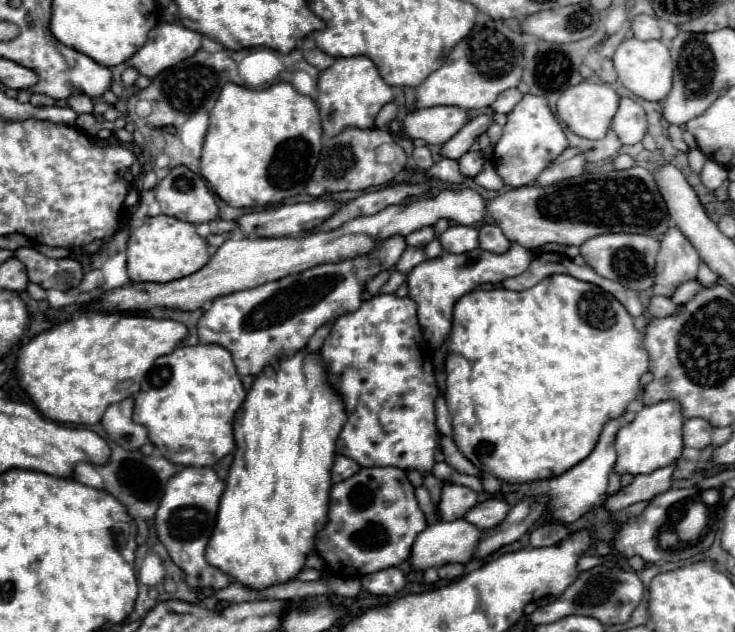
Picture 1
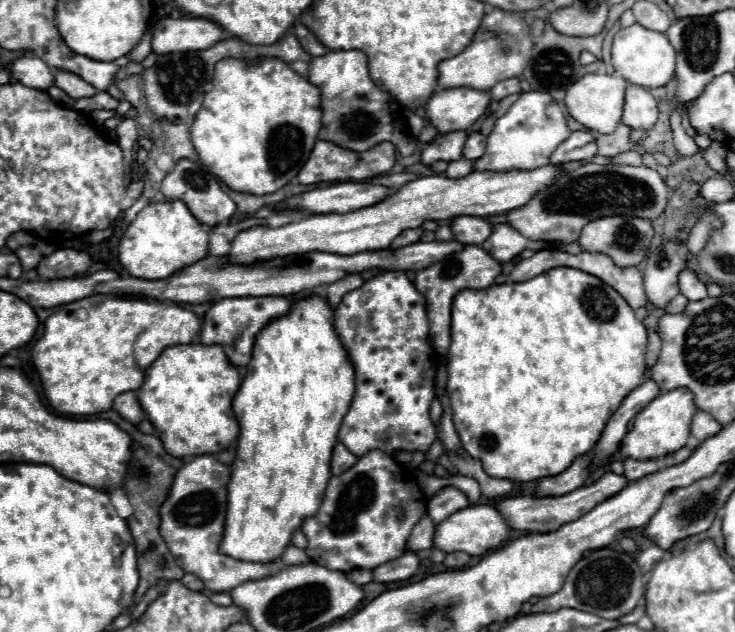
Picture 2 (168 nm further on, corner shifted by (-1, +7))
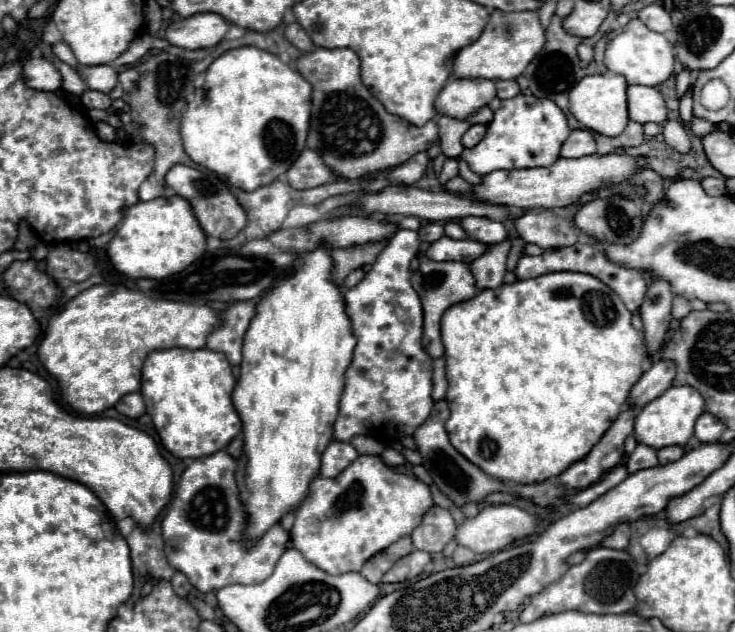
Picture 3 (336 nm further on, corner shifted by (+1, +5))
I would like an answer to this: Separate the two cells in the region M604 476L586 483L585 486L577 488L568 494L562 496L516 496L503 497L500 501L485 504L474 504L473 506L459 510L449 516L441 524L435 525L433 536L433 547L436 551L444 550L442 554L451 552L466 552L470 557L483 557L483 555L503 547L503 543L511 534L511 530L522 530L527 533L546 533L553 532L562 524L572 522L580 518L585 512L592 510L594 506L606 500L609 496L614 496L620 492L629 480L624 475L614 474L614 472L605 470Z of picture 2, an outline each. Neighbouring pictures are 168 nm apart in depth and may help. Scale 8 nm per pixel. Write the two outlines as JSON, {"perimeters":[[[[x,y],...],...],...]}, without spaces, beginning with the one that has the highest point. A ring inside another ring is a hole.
{"perimeters":[[[[608,469],[605,470],[605,473],[596,482],[593,482],[594,479],[592,479],[585,486],[577,488],[573,492],[568,492],[568,494],[562,494],[562,496],[541,497],[538,495],[516,496],[515,494],[511,494],[509,497],[501,498],[500,501],[495,501],[494,505],[502,513],[511,530],[522,530],[527,531],[527,533],[553,532],[552,530],[556,530],[562,524],[580,518],[582,514],[592,510],[602,500],[606,500],[609,496],[614,496],[629,482],[624,475],[614,474],[614,472]]],[[[494,502],[474,504],[459,510],[449,516],[441,524],[435,525],[433,547],[436,551],[444,550],[442,554],[451,552],[466,552],[470,557],[483,557],[483,555],[503,547],[503,543],[511,534],[510,526],[502,513],[498,511]]]]}

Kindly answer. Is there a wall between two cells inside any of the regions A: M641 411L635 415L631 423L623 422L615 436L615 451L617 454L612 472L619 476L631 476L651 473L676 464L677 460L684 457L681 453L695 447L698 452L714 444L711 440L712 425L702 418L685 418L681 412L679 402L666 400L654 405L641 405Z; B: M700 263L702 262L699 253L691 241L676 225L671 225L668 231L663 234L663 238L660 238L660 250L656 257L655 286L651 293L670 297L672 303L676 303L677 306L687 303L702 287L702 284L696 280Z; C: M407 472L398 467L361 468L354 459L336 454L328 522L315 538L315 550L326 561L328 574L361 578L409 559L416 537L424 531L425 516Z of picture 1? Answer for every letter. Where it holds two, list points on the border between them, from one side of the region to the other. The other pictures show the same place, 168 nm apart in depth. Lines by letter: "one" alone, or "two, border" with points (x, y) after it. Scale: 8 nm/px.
A: two, border (686, 418), (682, 422), (681, 428), (681, 440), (686, 449)
B: two, border (695, 280), (689, 279), (682, 282), (670, 297)
C: two, border (362, 468), (348, 478), (332, 484)

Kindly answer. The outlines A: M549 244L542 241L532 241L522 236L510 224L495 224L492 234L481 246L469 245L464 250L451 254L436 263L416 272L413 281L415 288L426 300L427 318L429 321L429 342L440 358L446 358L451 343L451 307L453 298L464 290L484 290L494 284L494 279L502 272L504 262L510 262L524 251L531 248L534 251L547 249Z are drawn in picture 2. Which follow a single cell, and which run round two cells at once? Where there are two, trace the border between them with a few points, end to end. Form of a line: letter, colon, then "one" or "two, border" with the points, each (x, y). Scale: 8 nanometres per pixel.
A: two, border (480, 246), (491, 256), (501, 265)

